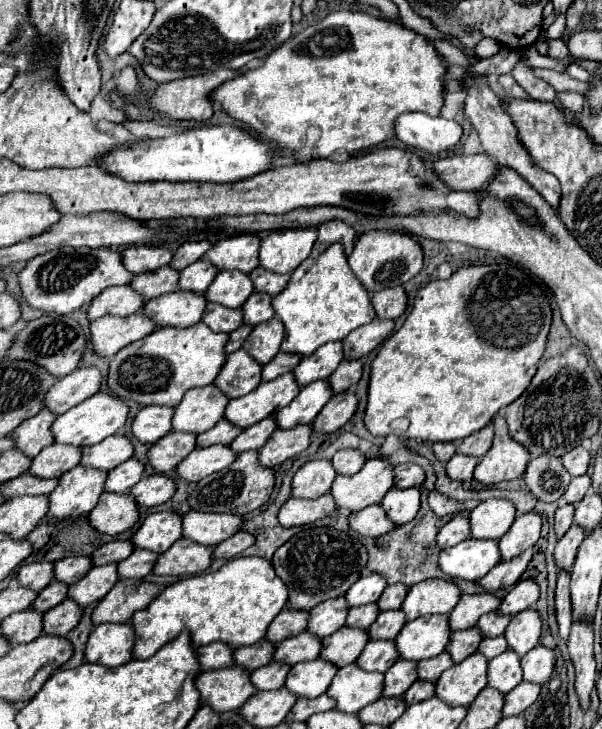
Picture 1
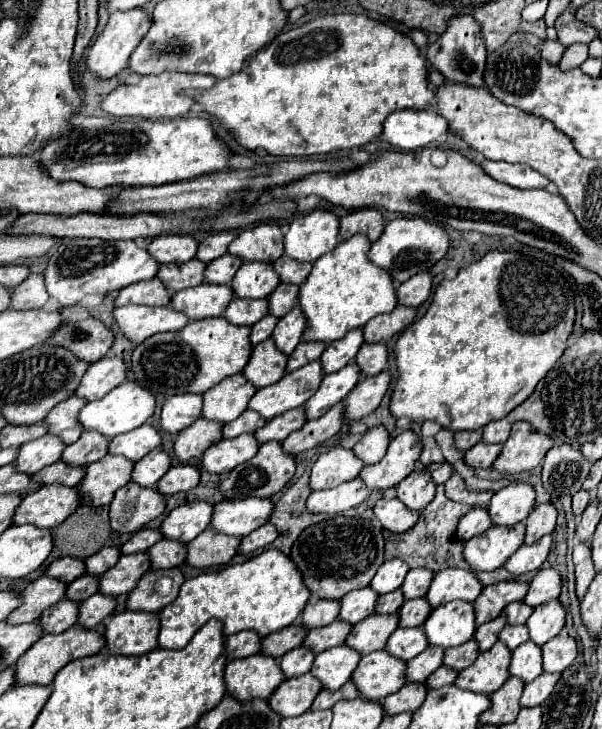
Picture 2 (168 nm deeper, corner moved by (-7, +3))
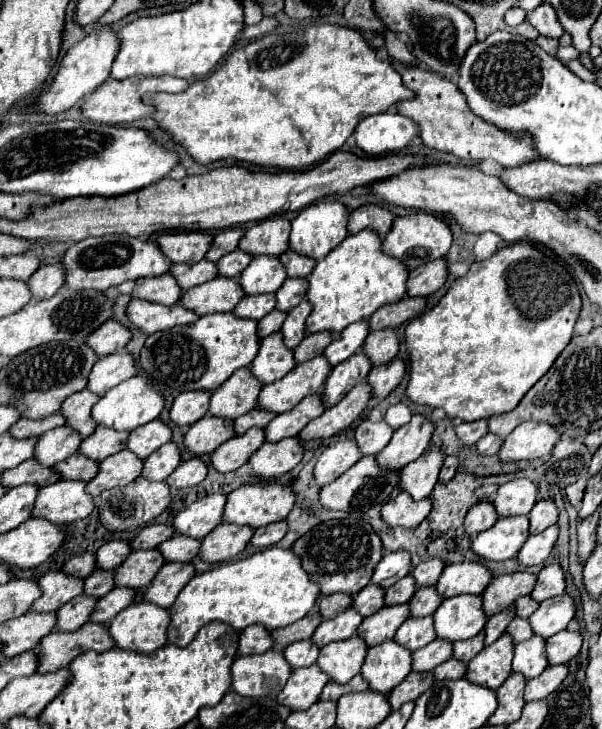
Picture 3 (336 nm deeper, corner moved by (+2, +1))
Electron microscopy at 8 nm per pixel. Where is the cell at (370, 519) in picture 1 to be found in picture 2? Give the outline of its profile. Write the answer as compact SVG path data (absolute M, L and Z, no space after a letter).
M397 497L391 501L379 499L373 507L373 515L381 523L381 527L391 533L405 533L417 523L419 517L417 511L409 511Z

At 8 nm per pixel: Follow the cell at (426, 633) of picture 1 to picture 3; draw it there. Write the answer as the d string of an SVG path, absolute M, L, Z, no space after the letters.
M458 595L444 599L434 613L434 629L440 639L460 641L478 635L488 617L482 611L480 595Z

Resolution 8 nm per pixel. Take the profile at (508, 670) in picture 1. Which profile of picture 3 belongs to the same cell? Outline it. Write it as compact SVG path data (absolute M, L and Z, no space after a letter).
M532 635L530 639L516 643L512 669L522 673L526 679L538 677L548 667L546 659L546 641L540 635Z

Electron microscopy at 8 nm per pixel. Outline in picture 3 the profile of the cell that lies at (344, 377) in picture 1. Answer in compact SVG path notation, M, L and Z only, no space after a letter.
M396 329L372 331L362 347L362 351L372 359L372 365L388 363L390 359L396 357L398 349L400 349L400 339Z

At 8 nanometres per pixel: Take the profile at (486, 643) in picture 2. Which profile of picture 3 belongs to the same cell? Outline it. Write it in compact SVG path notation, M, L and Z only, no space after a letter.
M508 607L508 609L504 609L502 613L490 617L488 623L486 623L486 627L484 627L484 631L486 631L486 645L492 645L492 643L506 631L508 623L510 623L514 617L516 617L516 609L514 609L514 607Z

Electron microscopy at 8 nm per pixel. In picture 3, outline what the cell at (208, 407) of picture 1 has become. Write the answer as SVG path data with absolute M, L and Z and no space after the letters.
M246 367L234 371L230 379L226 379L210 399L210 415L222 417L222 419L236 419L240 415L246 415L256 407L258 393L262 389L262 383L258 383L252 375L252 371Z

